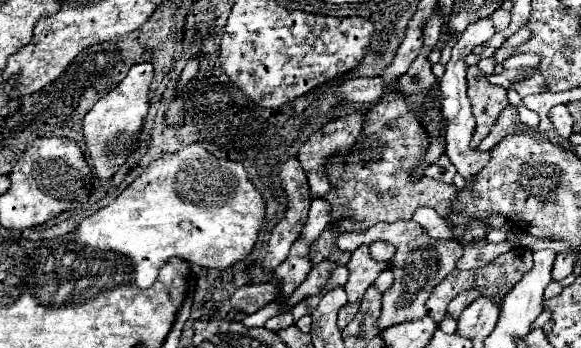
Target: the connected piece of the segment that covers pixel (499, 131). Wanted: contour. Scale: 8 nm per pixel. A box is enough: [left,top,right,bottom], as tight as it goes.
[475,106,519,152]

